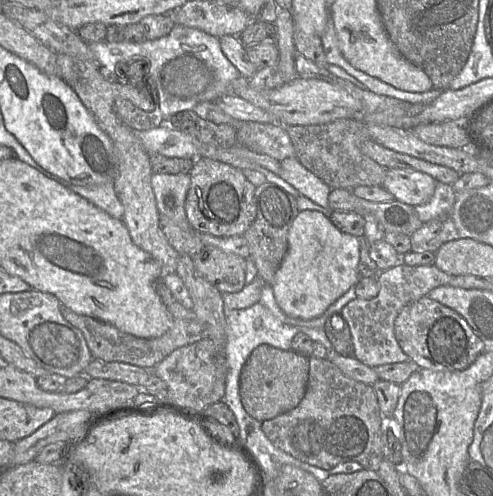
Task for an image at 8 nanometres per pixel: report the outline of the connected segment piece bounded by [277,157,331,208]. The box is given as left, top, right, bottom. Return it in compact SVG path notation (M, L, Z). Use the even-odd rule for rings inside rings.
M297 157L284 159L277 175L291 184L301 195L322 207L329 208L330 186L312 171L305 168Z

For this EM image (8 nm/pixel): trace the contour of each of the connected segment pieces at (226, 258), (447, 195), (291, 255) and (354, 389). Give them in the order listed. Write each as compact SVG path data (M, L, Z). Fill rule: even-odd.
M210 245L192 258L197 271L221 293L239 292L246 285L245 258Z
M437 181L432 197L426 203L414 206L419 219L425 223L447 218L452 212L456 193L452 185Z
M299 211L288 232L287 252L271 285L278 306L293 318L310 320L321 316L360 280L359 259L358 237L341 232L321 212Z
M310 356L308 361L308 382L303 399L294 409L262 422L262 431L278 449L320 469L330 470L344 462L357 462L364 469L377 472L385 458L386 436L383 432L383 414L372 385L348 378L326 359Z

